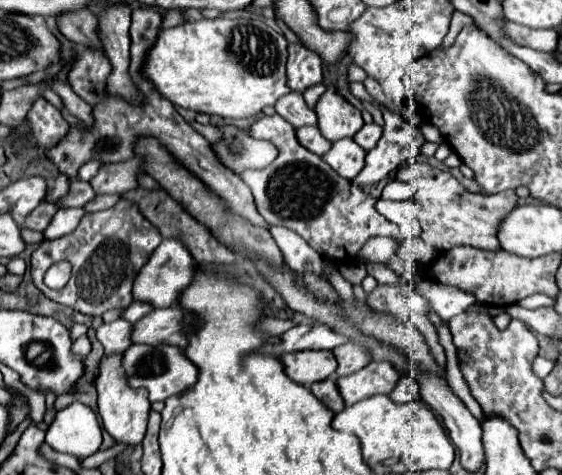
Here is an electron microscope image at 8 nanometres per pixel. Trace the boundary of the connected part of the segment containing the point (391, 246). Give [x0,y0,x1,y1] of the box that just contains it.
[362,238,398,262]

